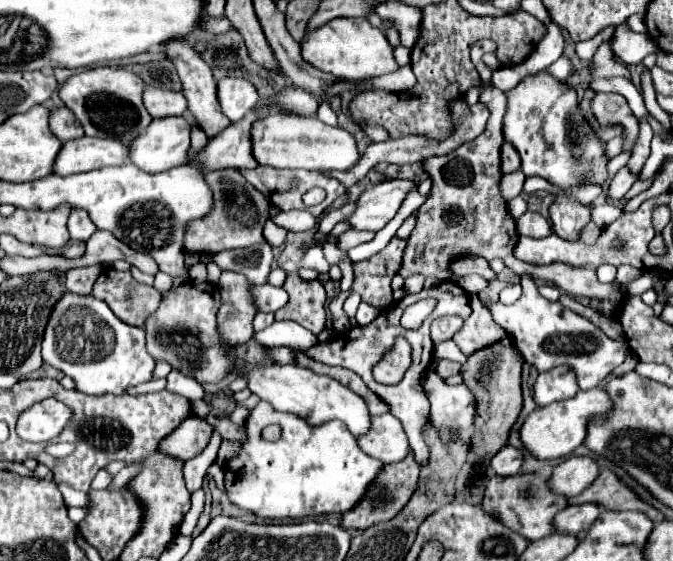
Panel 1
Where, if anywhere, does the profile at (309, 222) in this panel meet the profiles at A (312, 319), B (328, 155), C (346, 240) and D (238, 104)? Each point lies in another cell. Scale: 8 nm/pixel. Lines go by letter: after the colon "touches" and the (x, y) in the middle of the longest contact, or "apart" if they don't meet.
A: apart
B: apart
C: apart
D: apart

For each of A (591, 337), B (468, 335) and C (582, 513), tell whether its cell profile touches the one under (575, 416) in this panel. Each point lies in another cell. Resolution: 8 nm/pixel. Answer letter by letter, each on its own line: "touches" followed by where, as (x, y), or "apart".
A: touches (589, 388)
B: apart
C: apart

